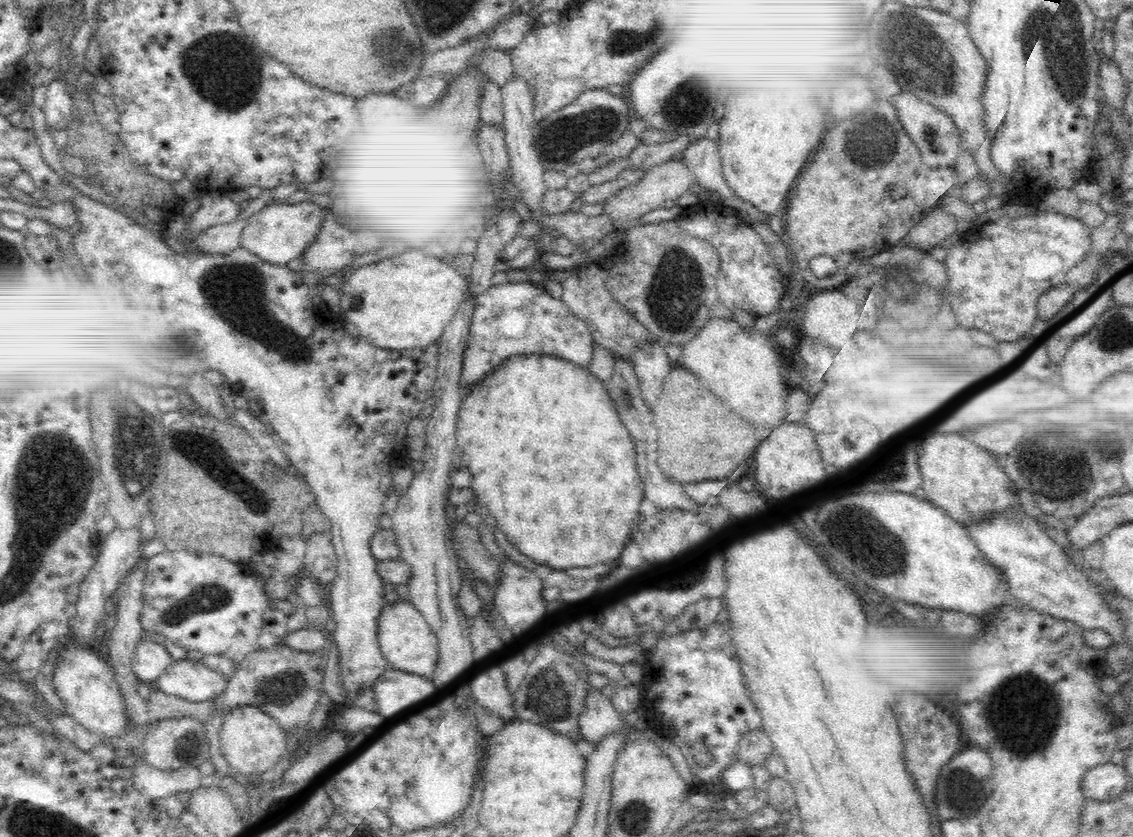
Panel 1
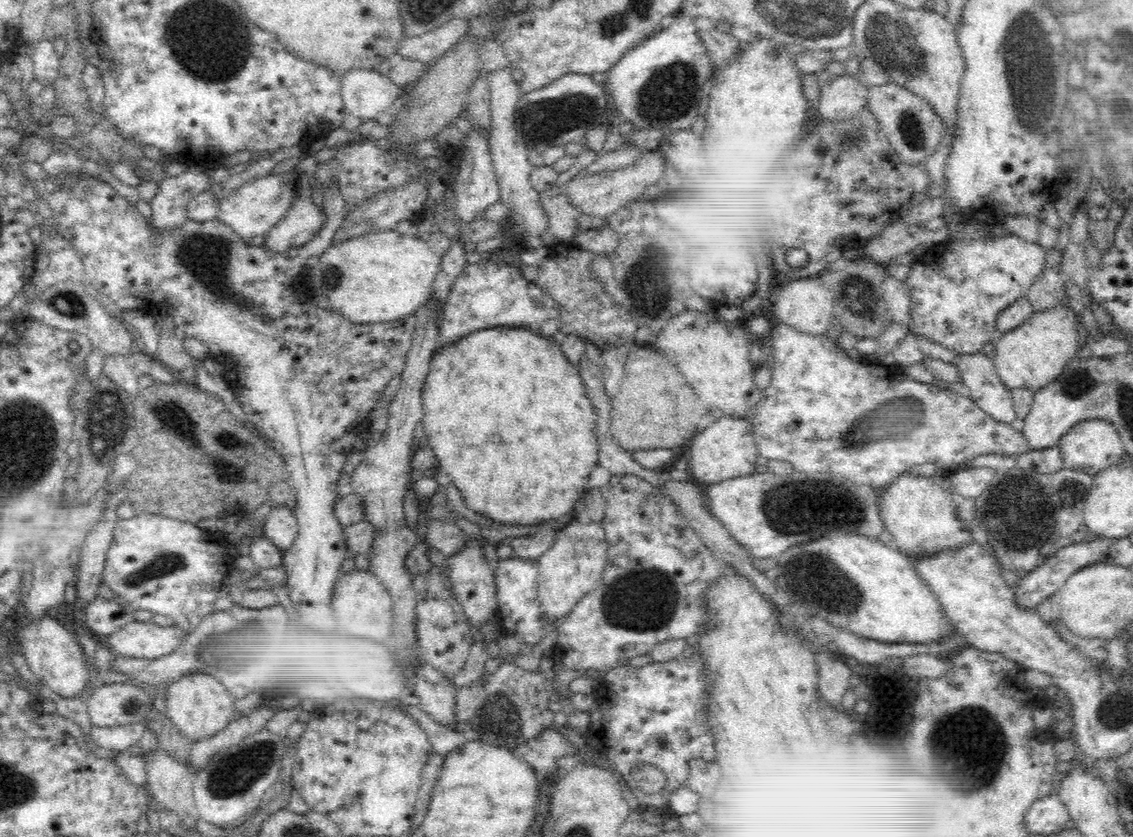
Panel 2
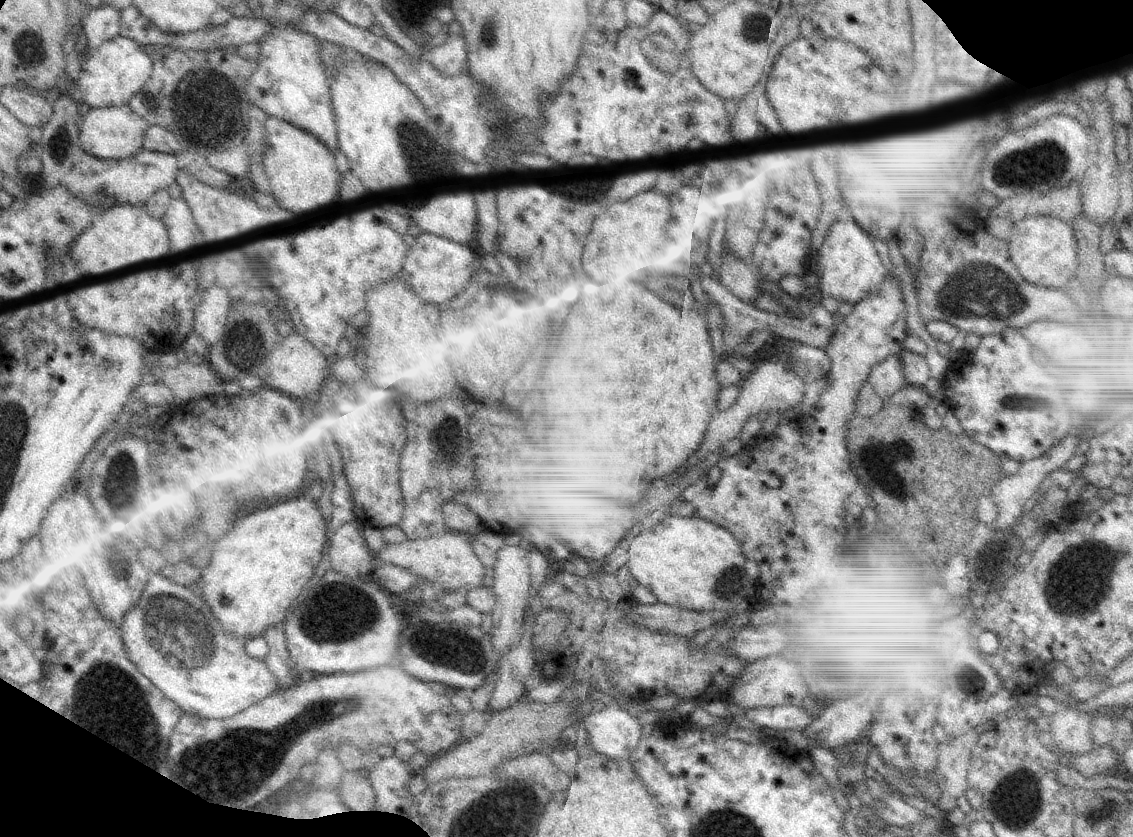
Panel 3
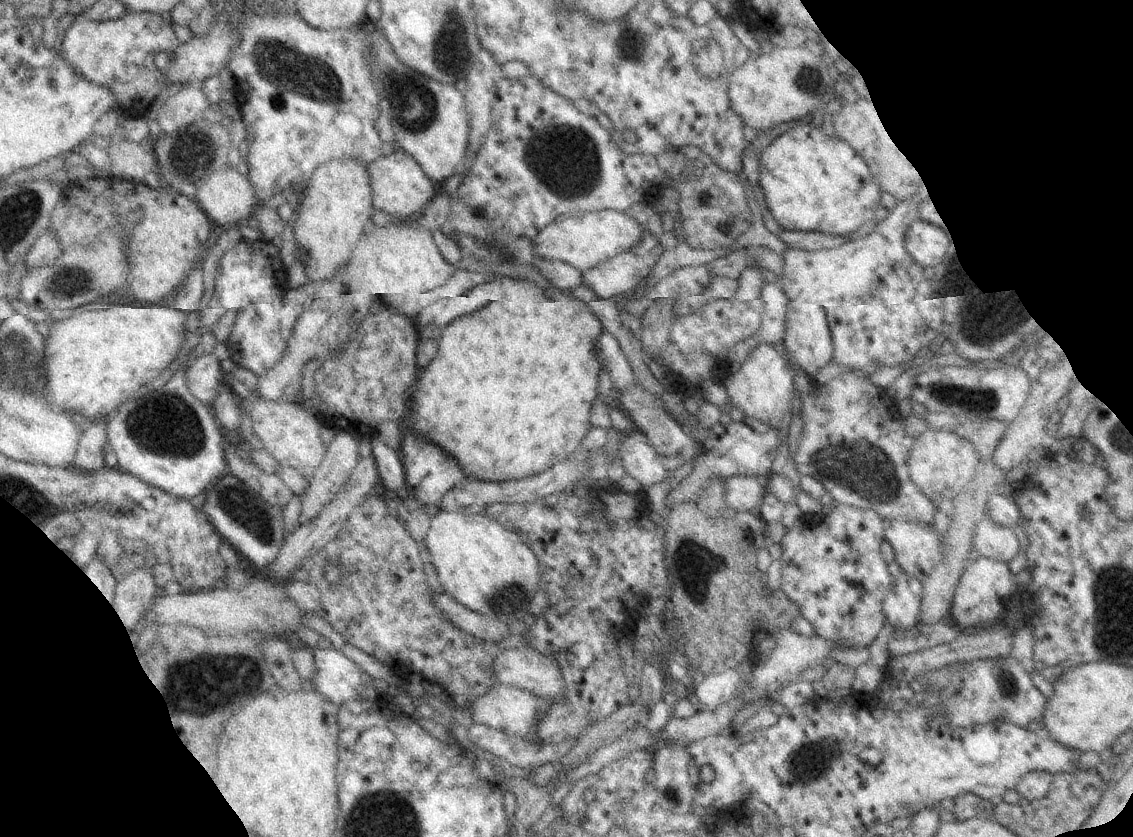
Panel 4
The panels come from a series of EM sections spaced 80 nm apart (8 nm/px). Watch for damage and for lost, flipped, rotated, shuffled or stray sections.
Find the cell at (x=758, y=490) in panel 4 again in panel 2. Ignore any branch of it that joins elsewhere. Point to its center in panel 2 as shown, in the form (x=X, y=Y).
(x=281, y=528)

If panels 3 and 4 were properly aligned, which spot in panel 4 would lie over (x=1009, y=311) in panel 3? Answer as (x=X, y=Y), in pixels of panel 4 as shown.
(x=878, y=499)

